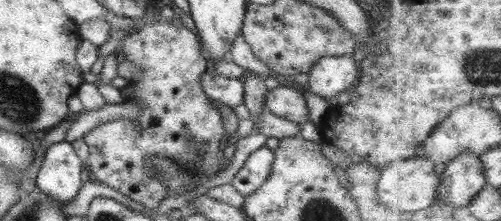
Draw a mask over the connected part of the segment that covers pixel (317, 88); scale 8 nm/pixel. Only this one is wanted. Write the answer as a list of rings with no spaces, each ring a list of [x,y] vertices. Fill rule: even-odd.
[[[355,54],[323,56],[321,59],[318,59],[309,70],[308,82],[305,83],[308,87],[308,91],[319,95],[319,97],[322,97],[324,100],[341,93],[341,91],[350,91],[358,78],[357,64],[358,57]]]

